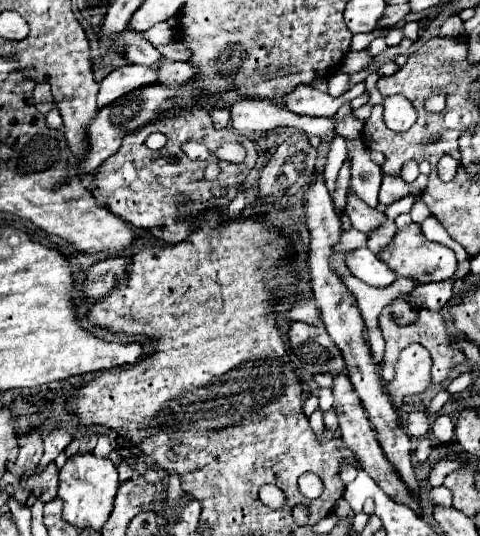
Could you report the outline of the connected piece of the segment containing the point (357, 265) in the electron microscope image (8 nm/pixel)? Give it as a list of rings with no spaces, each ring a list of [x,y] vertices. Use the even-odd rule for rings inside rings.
[[[368,247],[350,251],[346,265],[366,285],[392,285],[396,281],[396,275],[386,267],[386,263],[378,261]]]

